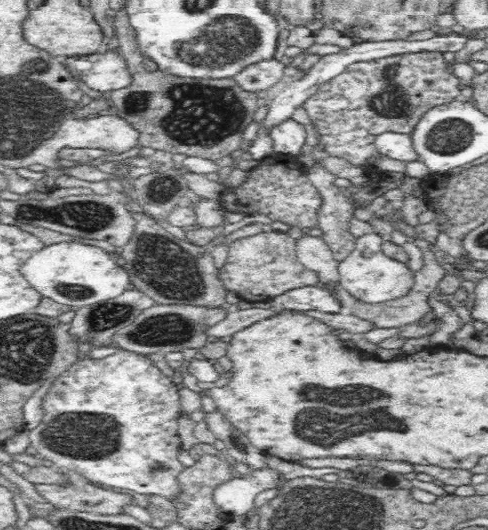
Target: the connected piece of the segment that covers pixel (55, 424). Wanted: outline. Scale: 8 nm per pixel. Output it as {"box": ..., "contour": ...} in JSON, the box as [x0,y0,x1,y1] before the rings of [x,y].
{"box":[28,350,184,502],"contour":[[[117,350],[116,353],[111,354],[105,358],[93,358],[90,355],[81,354],[81,358],[75,361],[65,369],[61,376],[57,376],[51,384],[51,388],[47,390],[47,394],[43,396],[42,409],[44,412],[40,423],[28,431],[30,444],[35,448],[38,454],[41,454],[43,459],[51,460],[55,464],[55,468],[63,470],[71,469],[81,473],[87,479],[93,482],[107,486],[115,486],[115,488],[123,488],[123,490],[131,490],[131,492],[138,492],[139,494],[152,494],[155,497],[165,497],[167,500],[174,500],[177,502],[181,498],[181,489],[179,489],[178,476],[183,472],[184,466],[177,459],[179,450],[181,450],[181,439],[178,435],[179,417],[181,414],[179,403],[179,390],[173,384],[171,378],[165,375],[156,367],[147,355],[140,355],[136,352],[129,352],[127,350]]]}

